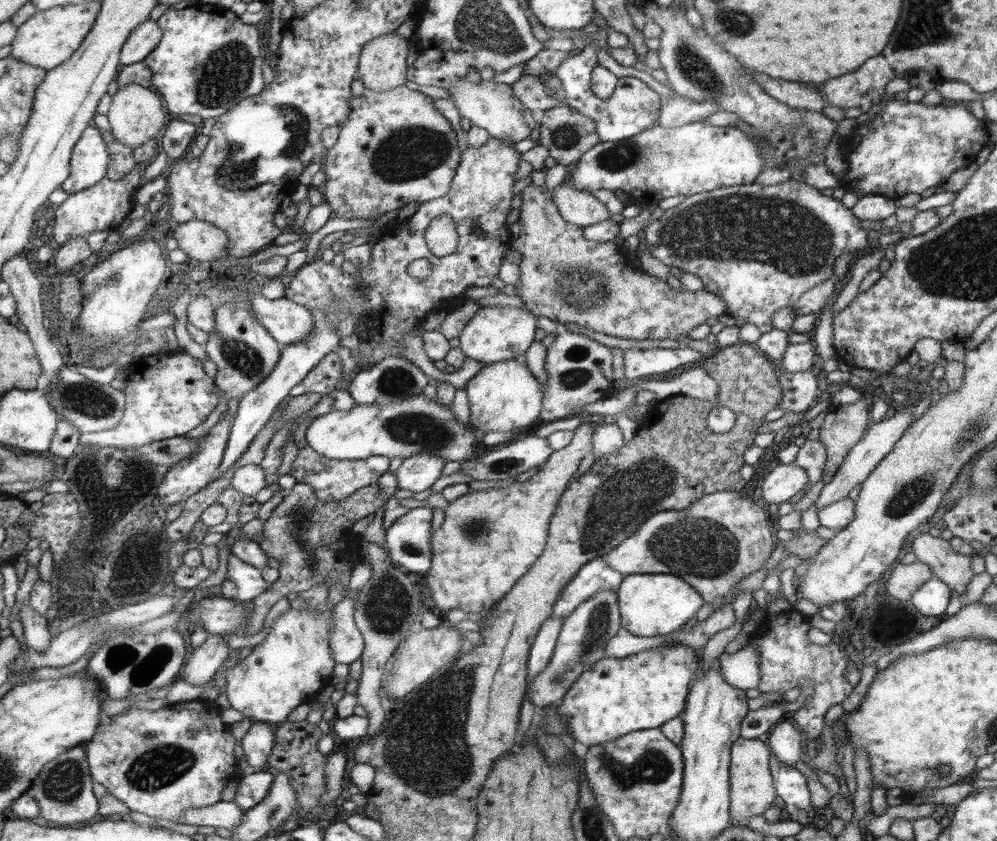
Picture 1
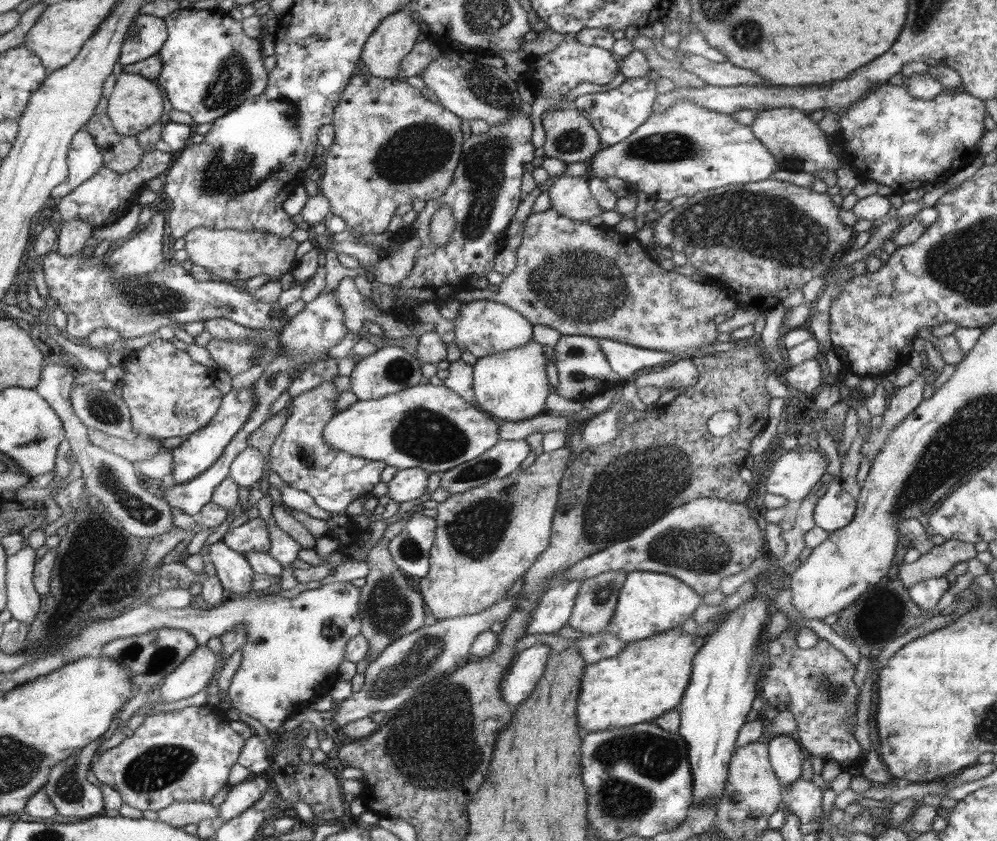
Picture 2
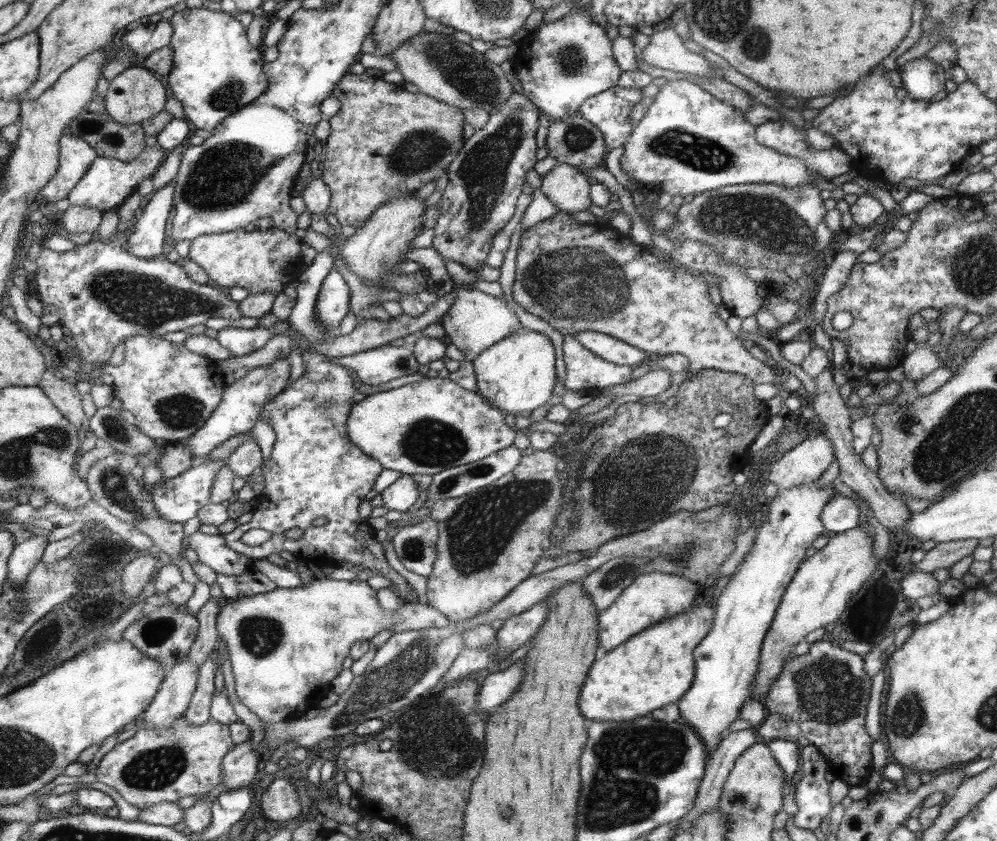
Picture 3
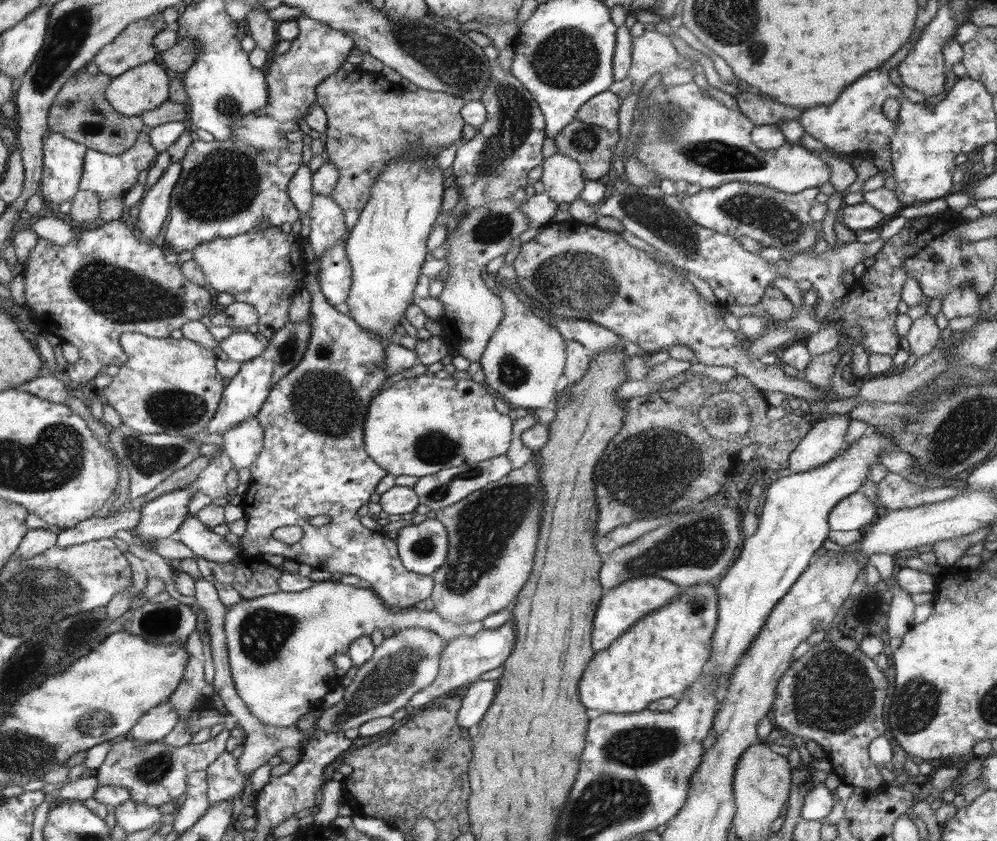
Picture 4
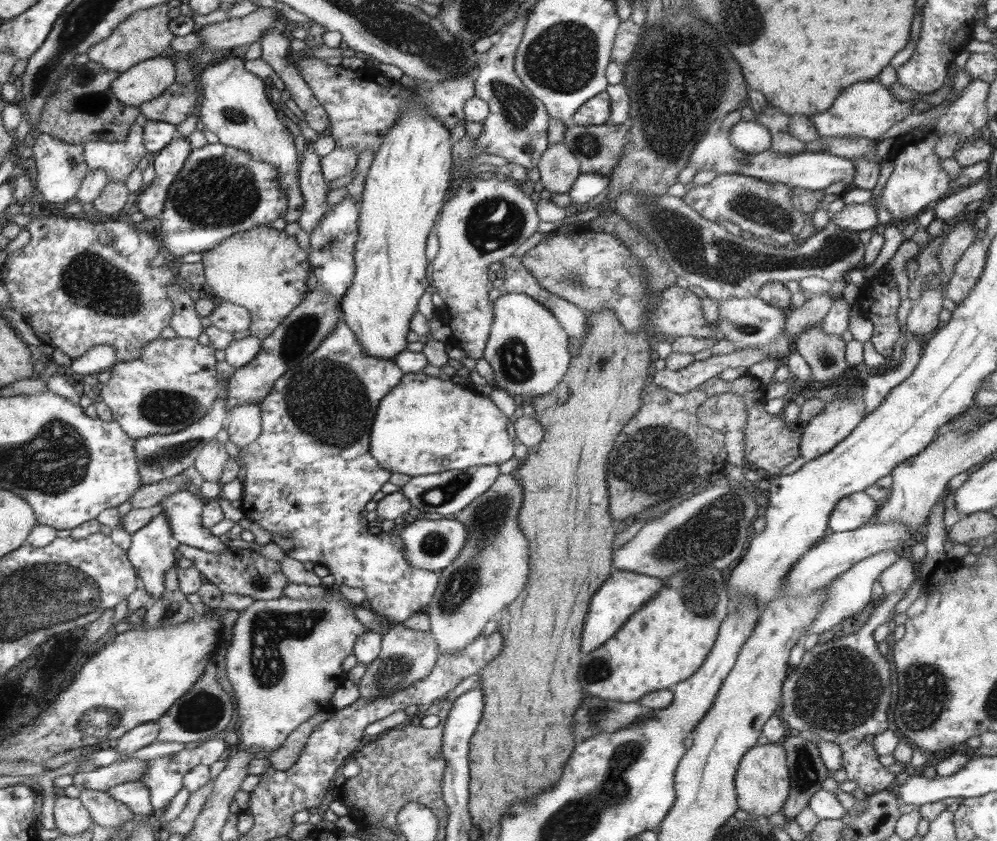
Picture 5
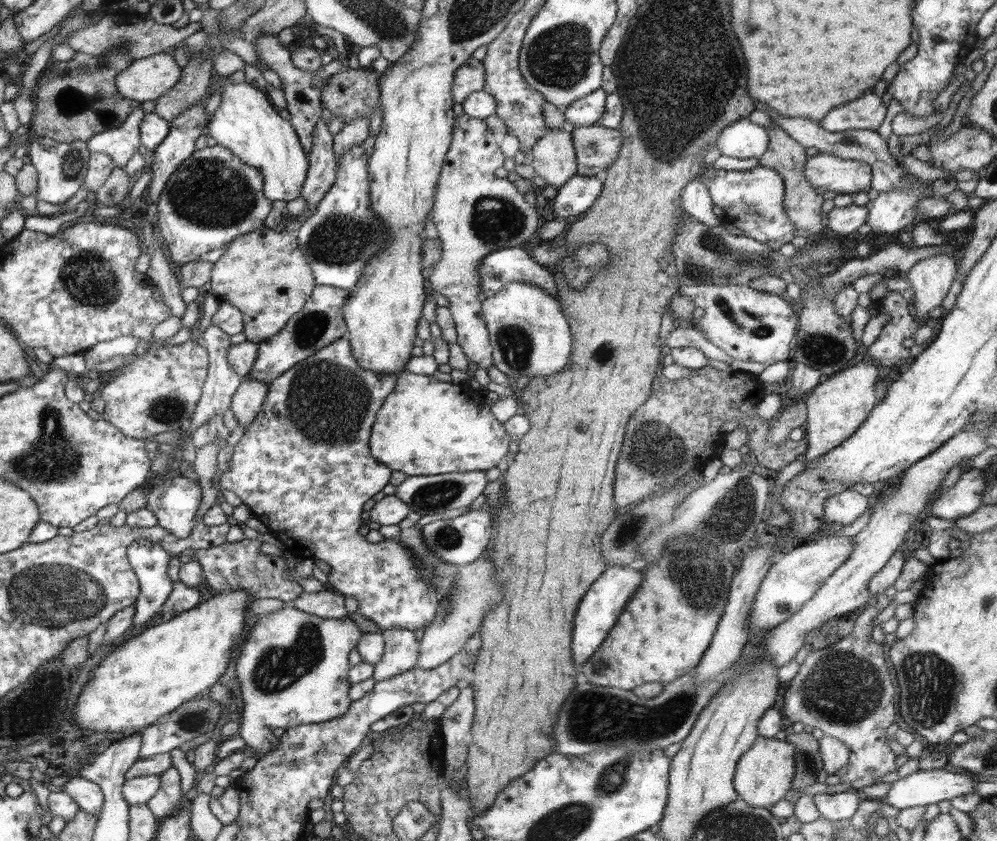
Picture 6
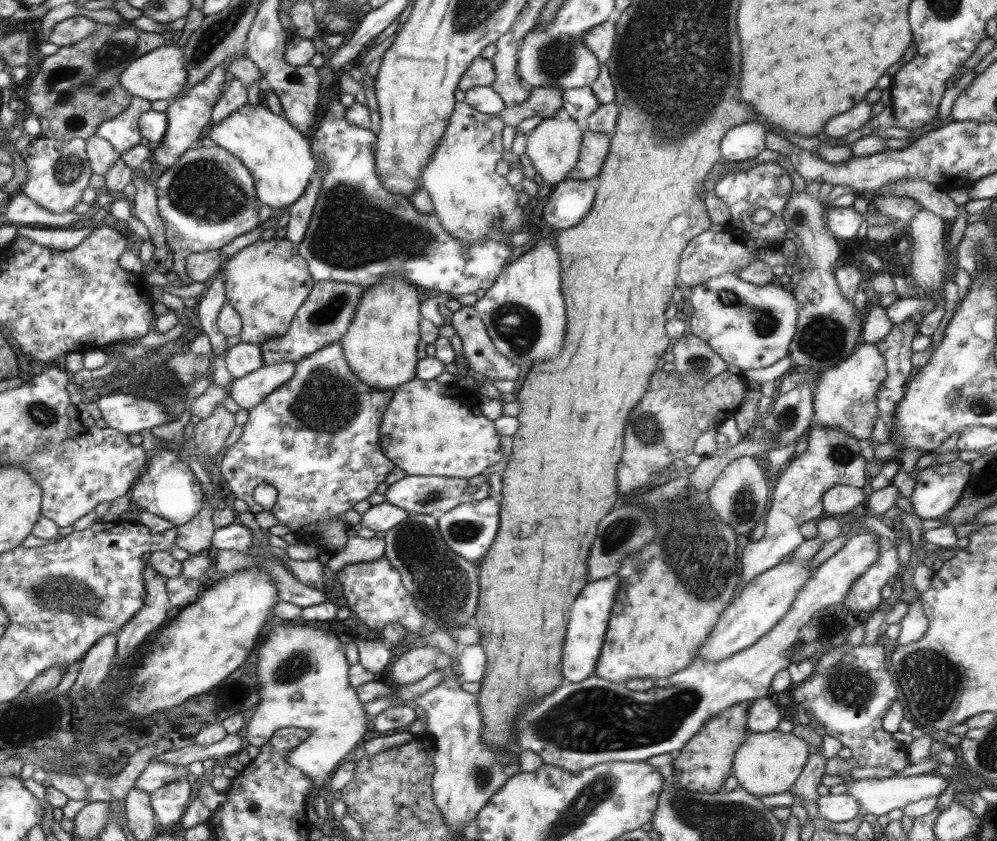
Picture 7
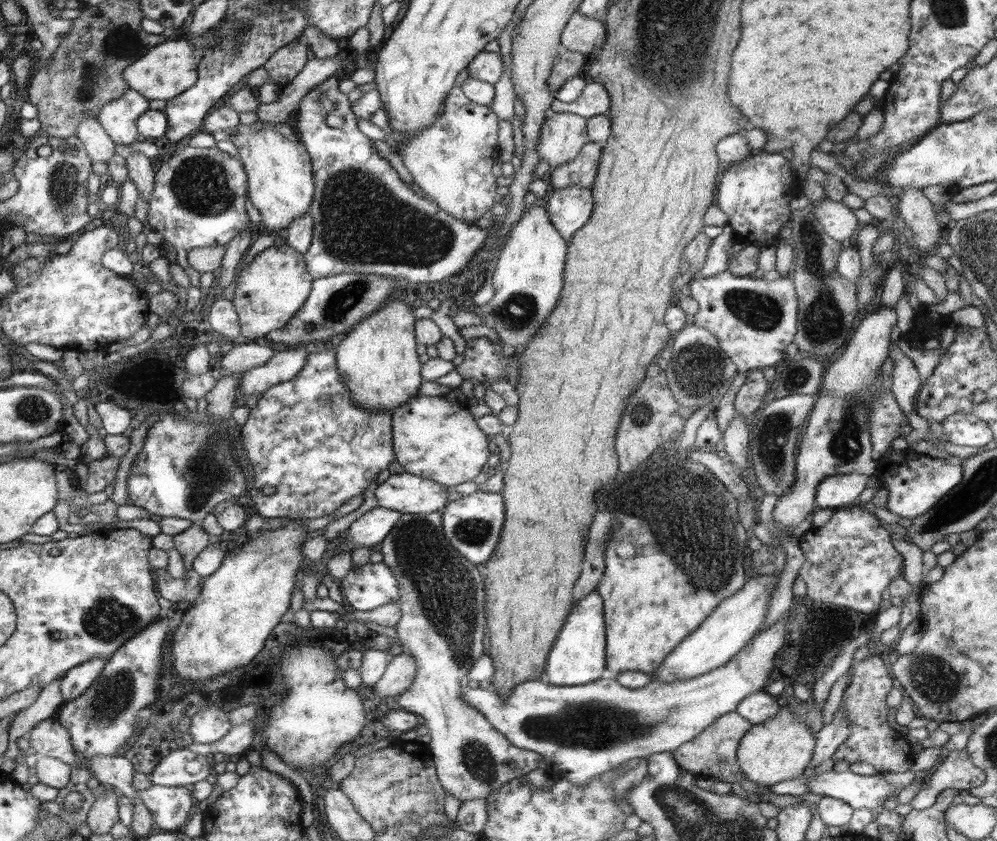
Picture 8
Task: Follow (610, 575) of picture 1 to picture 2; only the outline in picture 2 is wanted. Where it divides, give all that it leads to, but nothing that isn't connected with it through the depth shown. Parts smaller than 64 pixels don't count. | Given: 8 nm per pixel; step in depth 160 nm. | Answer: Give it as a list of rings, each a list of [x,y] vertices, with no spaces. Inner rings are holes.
[[[563,580],[546,590],[533,610],[527,634],[543,634],[546,637],[566,626],[581,584],[581,580]]]

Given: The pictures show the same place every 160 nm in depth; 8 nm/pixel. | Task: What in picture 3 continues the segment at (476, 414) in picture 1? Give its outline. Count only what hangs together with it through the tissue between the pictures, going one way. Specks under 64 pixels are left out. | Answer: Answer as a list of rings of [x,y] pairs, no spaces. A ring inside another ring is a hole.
[[[521,328],[473,360],[476,391],[504,413],[516,416],[532,412],[546,404],[554,392],[557,379],[554,360],[554,346],[543,333]]]

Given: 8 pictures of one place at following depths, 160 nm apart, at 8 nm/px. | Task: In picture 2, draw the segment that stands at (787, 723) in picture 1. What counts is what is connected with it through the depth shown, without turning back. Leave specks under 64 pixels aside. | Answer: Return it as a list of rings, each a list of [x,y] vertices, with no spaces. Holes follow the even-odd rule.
[[[790,735],[773,737],[767,745],[775,775],[778,776],[785,789],[801,777],[800,770],[806,751],[799,741]]]

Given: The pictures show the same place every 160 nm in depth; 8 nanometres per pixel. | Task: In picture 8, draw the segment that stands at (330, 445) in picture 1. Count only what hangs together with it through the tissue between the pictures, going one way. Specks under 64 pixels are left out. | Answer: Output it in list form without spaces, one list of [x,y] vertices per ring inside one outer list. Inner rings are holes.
[[[424,393],[415,394],[402,406],[397,406],[391,414],[392,431],[394,432],[394,452],[397,461],[406,472],[419,475],[421,478],[431,479],[446,488],[473,481],[488,462],[490,450],[488,450],[488,436],[480,430],[476,418],[470,414],[470,410],[462,408],[462,404],[446,400],[446,397],[430,396]],[[448,402],[448,408],[442,410],[440,406]]]

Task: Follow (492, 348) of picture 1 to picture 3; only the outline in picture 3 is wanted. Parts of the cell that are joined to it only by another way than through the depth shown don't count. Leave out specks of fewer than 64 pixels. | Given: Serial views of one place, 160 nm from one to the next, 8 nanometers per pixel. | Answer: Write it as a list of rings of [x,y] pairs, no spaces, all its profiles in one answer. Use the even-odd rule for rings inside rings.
[[[473,286],[456,287],[454,302],[439,323],[445,328],[445,334],[452,344],[464,354],[466,361],[473,361],[484,350],[523,328],[516,312],[508,307],[504,298],[494,297]]]

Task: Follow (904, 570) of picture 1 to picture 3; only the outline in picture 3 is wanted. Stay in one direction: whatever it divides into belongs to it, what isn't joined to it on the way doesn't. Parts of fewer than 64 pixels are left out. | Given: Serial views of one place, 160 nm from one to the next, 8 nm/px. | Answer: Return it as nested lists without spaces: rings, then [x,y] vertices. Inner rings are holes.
[[[977,539],[961,541],[946,541],[926,551],[925,558],[915,564],[912,571],[935,573],[936,569],[950,569],[958,561],[972,556],[974,549],[978,546]]]

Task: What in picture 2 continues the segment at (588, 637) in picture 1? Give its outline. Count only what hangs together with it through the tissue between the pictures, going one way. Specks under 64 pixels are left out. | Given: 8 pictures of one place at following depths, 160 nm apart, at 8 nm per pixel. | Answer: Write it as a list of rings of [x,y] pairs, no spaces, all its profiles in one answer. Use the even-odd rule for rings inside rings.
[[[608,571],[582,580],[568,624],[596,636],[607,630],[617,605],[618,592],[626,580],[627,573]]]

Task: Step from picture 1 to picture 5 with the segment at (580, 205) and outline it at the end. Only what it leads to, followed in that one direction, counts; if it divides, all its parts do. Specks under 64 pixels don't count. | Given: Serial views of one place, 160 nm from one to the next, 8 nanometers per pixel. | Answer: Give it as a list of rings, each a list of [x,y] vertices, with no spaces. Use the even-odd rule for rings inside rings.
[[[563,142],[548,145],[537,169],[544,189],[553,194],[568,193],[582,173],[579,159]]]

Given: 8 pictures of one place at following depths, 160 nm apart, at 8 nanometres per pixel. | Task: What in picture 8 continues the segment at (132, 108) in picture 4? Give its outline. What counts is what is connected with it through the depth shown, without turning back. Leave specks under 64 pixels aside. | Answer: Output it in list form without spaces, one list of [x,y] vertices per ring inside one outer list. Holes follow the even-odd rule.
[[[175,37],[165,39],[150,49],[146,54],[124,69],[123,78],[129,88],[142,94],[149,100],[166,100],[178,97],[190,89],[199,80],[198,62],[200,57],[195,54],[191,42]]]

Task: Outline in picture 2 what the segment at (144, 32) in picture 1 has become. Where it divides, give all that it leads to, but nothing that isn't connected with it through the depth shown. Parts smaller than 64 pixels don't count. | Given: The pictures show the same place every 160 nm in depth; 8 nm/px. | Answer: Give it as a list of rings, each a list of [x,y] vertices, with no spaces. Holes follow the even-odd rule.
[[[149,9],[134,21],[135,29],[124,41],[120,53],[120,64],[126,66],[157,54],[166,42],[167,24],[162,18],[150,14]]]

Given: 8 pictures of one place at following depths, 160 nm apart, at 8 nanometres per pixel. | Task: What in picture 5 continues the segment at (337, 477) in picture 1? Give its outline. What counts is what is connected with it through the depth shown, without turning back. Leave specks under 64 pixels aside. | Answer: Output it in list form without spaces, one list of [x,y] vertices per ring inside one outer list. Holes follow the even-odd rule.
[[[308,141],[305,144],[305,151],[303,154],[303,161],[300,162],[298,173],[299,173],[299,189],[302,191],[303,199],[306,204],[303,206],[302,214],[300,214],[300,219],[298,222],[300,228],[306,232],[311,232],[318,227],[318,224],[322,219],[324,219],[324,214],[327,214],[329,210],[333,207],[327,201],[327,179],[324,178],[324,175],[321,173],[322,163],[320,162],[320,157],[316,155],[314,148],[312,148],[311,141]],[[342,320],[336,323],[335,329],[324,338],[314,353],[307,356],[300,365],[294,365],[286,371],[286,374],[282,374],[279,380],[275,382],[275,388],[272,389],[272,392],[258,403],[261,408],[260,437],[252,445],[240,449],[238,456],[238,464],[246,469],[246,475],[242,482],[242,499],[239,505],[241,510],[251,516],[253,521],[256,521],[264,530],[273,533],[271,542],[278,544],[286,553],[286,557],[298,560],[302,564],[313,562],[315,565],[325,566],[329,570],[329,574],[334,576],[336,588],[342,584],[352,586],[352,588],[362,588],[366,592],[366,606],[379,615],[387,626],[400,625],[413,614],[424,612],[425,607],[430,605],[432,598],[435,597],[441,577],[438,571],[432,572],[410,566],[406,547],[399,535],[392,535],[392,533],[387,532],[378,535],[370,534],[366,530],[364,518],[360,518],[360,514],[362,514],[364,506],[368,504],[368,500],[372,500],[372,496],[382,488],[382,484],[386,484],[388,478],[391,478],[392,472],[380,467],[378,460],[370,454],[371,428],[376,422],[379,402],[399,384],[404,375],[404,370],[393,359],[376,358],[374,355],[367,353],[355,331]],[[281,532],[288,533],[289,538],[283,538]]]

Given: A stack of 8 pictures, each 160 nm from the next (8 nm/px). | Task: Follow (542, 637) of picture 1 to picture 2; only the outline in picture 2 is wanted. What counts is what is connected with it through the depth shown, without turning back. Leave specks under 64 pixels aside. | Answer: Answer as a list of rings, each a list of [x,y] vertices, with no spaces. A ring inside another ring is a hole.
[[[546,640],[519,652],[501,680],[500,694],[503,694],[504,702],[512,706],[512,710],[528,701],[543,677],[550,653],[551,645]]]

